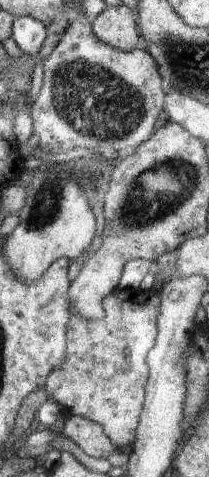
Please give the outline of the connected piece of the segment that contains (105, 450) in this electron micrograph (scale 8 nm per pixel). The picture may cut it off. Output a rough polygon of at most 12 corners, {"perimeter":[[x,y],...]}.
{"perimeter":[[67,415],[63,434],[94,458],[119,451],[101,424]]}

